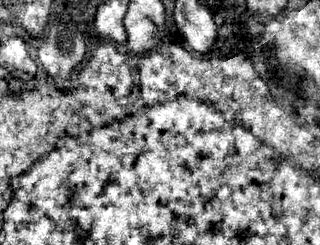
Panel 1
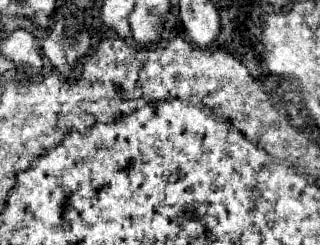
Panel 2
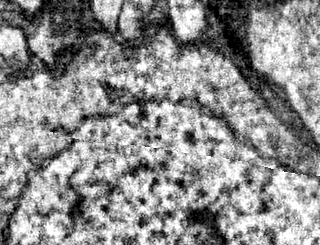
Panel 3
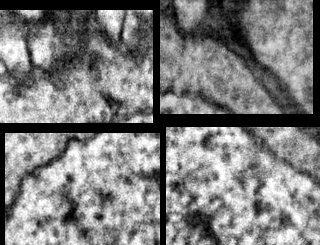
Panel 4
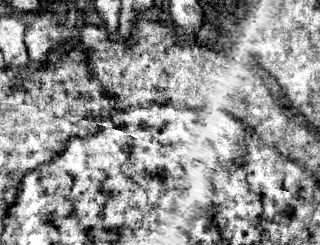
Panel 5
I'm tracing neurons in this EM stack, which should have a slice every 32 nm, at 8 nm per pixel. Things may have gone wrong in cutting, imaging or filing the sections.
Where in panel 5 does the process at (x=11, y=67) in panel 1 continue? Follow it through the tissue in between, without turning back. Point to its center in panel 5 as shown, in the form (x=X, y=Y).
(x=8, y=35)

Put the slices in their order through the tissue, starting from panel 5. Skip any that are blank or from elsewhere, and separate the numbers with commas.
5, 4, 3, 2, 1

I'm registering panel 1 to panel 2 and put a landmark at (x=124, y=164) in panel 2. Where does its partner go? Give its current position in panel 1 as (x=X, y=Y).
(x=130, y=159)

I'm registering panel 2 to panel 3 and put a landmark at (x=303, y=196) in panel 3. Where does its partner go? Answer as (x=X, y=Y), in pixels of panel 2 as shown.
(x=292, y=194)

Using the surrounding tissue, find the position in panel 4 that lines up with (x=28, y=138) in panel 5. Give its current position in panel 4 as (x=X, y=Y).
(x=26, y=141)

